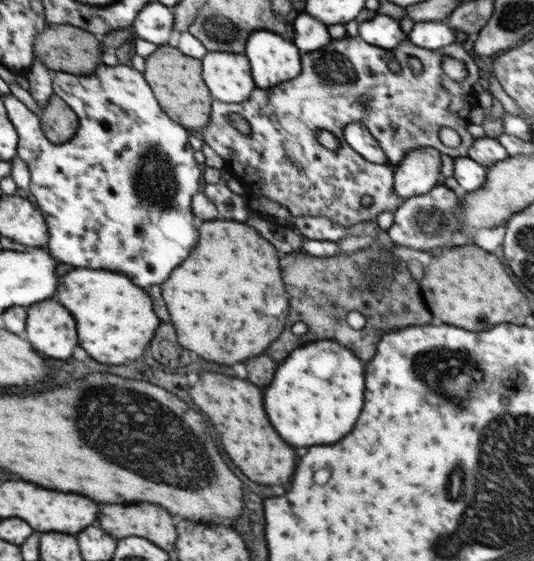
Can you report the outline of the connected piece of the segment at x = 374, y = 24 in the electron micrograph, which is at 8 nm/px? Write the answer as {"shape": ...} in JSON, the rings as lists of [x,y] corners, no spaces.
{"shape":[[[376,16],[368,22],[364,22],[360,26],[358,36],[368,44],[380,46],[386,50],[392,50],[406,38],[404,32],[400,30],[400,24],[396,20],[392,20],[390,16]]]}

